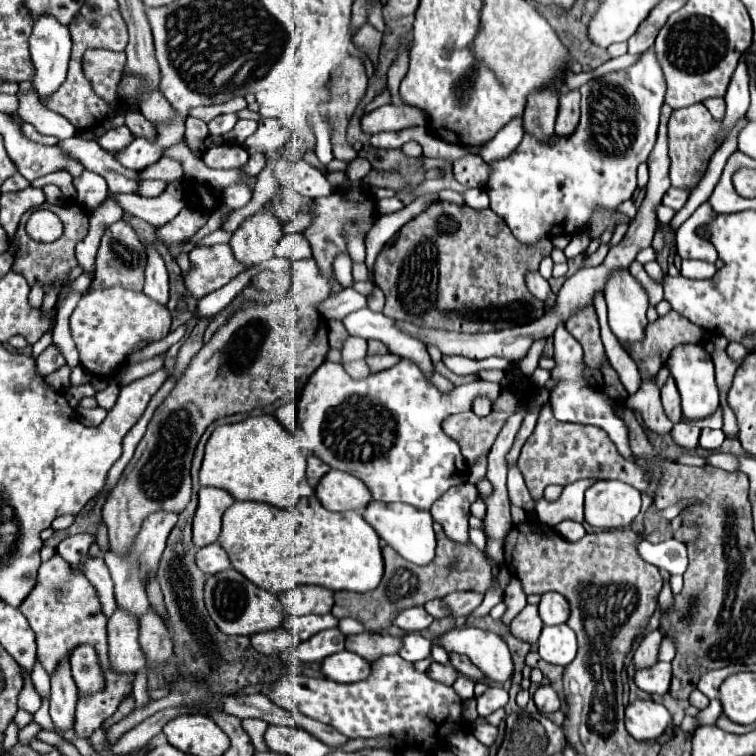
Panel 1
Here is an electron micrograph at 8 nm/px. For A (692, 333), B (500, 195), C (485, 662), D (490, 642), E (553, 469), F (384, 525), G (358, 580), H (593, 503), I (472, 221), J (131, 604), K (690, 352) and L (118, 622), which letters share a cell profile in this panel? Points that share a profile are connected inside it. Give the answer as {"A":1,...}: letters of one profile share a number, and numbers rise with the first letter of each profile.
{"A":1,"B":2,"C":3,"D":3,"E":4,"F":5,"G":6,"H":7,"I":8,"J":9,"K":10,"L":11}

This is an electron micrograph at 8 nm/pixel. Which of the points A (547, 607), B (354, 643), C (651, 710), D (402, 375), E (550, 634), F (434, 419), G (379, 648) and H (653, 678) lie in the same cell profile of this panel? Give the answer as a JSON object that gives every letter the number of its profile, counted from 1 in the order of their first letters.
{"A":1,"B":2,"C":3,"D":4,"E":5,"F":4,"G":2,"H":6}

